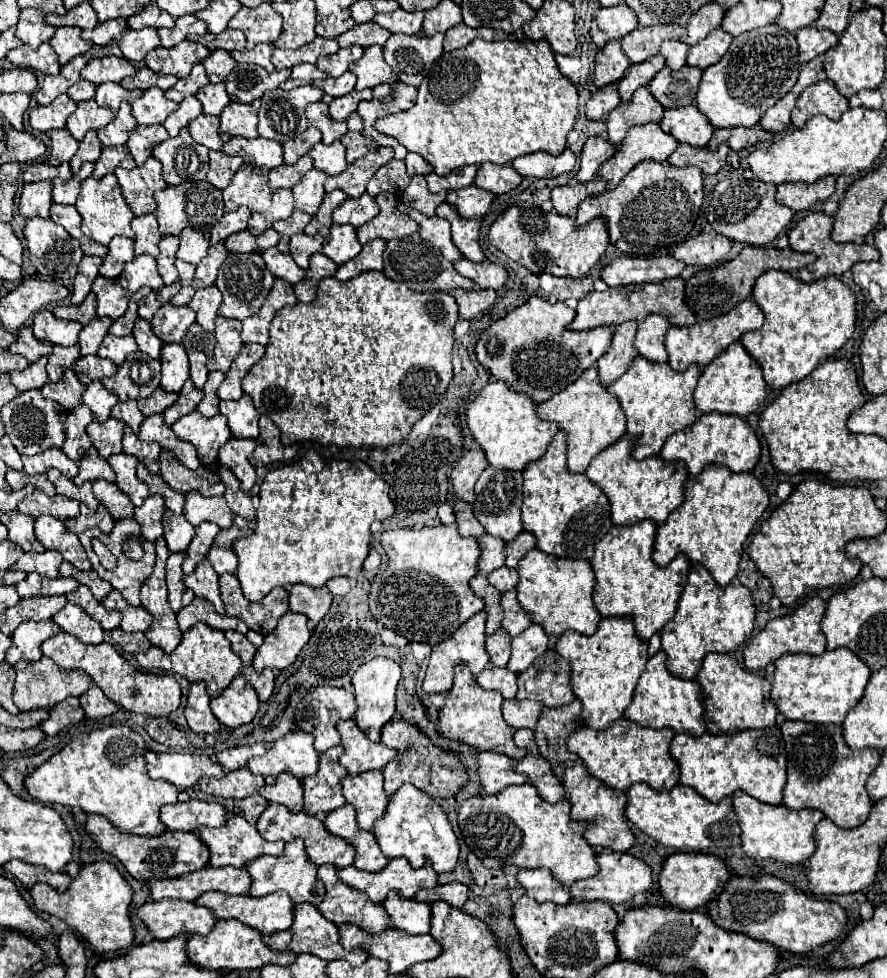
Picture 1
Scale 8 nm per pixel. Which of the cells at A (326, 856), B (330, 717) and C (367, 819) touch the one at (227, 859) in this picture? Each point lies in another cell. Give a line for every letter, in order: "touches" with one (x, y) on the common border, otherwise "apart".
A: touches (266, 839)
B: apart
C: apart

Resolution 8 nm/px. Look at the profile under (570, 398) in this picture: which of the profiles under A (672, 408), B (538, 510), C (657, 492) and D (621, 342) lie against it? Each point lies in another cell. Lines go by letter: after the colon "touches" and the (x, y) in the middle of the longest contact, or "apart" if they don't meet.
A: touches (618, 408)
B: touches (565, 454)
C: touches (602, 451)
D: touches (598, 379)

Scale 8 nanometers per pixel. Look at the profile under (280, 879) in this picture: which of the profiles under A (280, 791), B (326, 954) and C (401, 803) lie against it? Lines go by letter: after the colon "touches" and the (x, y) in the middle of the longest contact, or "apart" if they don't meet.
A: apart
B: touches (307, 903)
C: apart

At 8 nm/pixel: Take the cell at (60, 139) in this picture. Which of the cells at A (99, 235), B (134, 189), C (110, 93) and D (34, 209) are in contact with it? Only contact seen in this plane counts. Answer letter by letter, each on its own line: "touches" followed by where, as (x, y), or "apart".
A: apart
B: apart
C: apart
D: apart

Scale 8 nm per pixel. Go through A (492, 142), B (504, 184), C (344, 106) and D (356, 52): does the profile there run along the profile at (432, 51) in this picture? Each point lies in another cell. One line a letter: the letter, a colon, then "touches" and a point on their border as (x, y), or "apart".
A: touches (429, 70)
B: apart
C: apart
D: apart

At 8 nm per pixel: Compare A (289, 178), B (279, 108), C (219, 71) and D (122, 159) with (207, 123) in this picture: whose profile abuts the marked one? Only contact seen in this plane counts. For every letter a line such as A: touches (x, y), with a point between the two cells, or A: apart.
A: apart
B: apart
C: apart
D: apart

